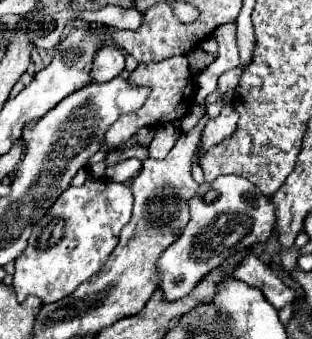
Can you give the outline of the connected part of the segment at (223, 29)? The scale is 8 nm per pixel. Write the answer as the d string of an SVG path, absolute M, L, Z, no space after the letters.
M224 24L216 30L216 40L218 40L218 56L216 60L208 66L214 70L230 70L240 64L238 60L238 48L236 48L236 24Z

